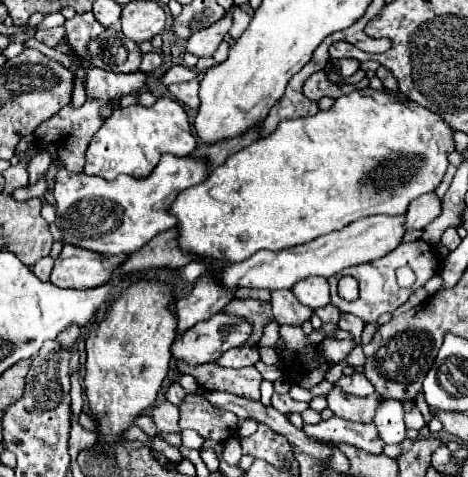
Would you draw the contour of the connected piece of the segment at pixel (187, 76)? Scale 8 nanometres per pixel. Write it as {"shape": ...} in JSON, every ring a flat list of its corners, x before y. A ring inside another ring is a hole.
{"shape":[[173,66,161,80,163,80,165,86,169,86,169,84,175,84,175,82,189,82,193,78,197,78,195,70,189,70,185,66]]}

